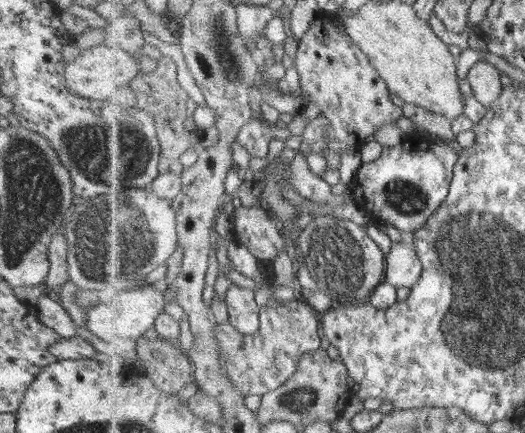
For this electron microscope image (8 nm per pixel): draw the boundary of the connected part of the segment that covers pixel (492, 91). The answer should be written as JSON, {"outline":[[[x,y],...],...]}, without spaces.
{"outline":[[[479,58],[470,68],[467,81],[474,93],[473,96],[486,108],[504,92],[504,87],[501,86],[501,72],[483,58]]]}

